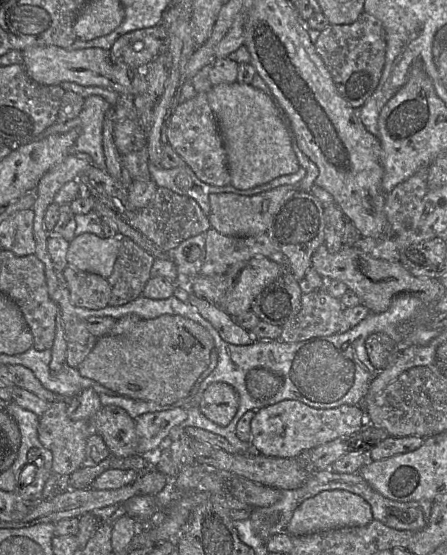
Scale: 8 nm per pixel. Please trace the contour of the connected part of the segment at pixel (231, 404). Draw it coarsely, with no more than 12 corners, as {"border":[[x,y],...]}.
{"border":[[211,383],[199,401],[205,417],[220,426],[231,422],[238,393]]}

